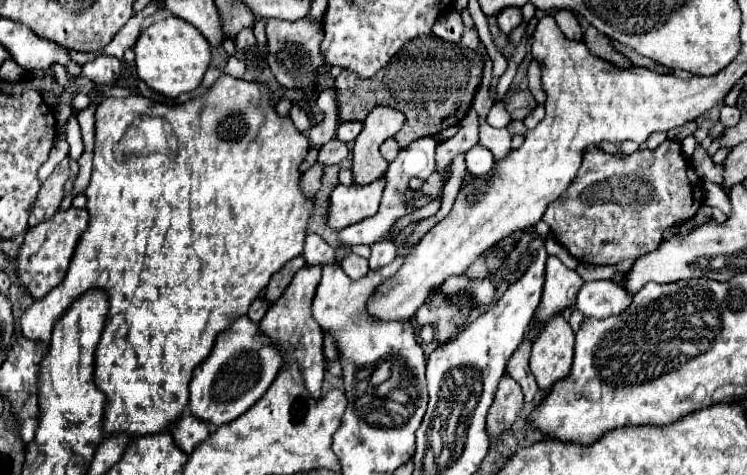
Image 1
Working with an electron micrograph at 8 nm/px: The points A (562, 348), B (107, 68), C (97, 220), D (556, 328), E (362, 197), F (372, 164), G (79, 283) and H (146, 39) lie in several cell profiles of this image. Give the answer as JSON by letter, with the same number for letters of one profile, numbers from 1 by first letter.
{"A":1,"B":2,"C":3,"D":1,"E":4,"F":5,"G":3,"H":6}

